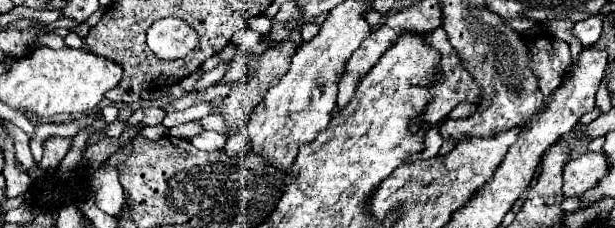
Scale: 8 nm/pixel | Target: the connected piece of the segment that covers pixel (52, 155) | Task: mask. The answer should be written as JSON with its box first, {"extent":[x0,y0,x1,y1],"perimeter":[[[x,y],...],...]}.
{"extent":[37,138,72,170],"perimeter":[[[50,138],[44,142],[44,156],[37,164],[39,168],[47,170],[48,168],[57,168],[66,156],[66,144],[72,144],[70,138]]]}

